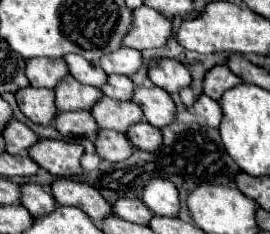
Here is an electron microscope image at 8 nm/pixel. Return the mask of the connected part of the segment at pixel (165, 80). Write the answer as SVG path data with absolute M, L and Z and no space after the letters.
M170 59L150 61L148 77L150 77L150 81L154 85L162 87L168 93L176 93L180 87L188 87L190 85L188 69L184 69L182 63L170 61Z

